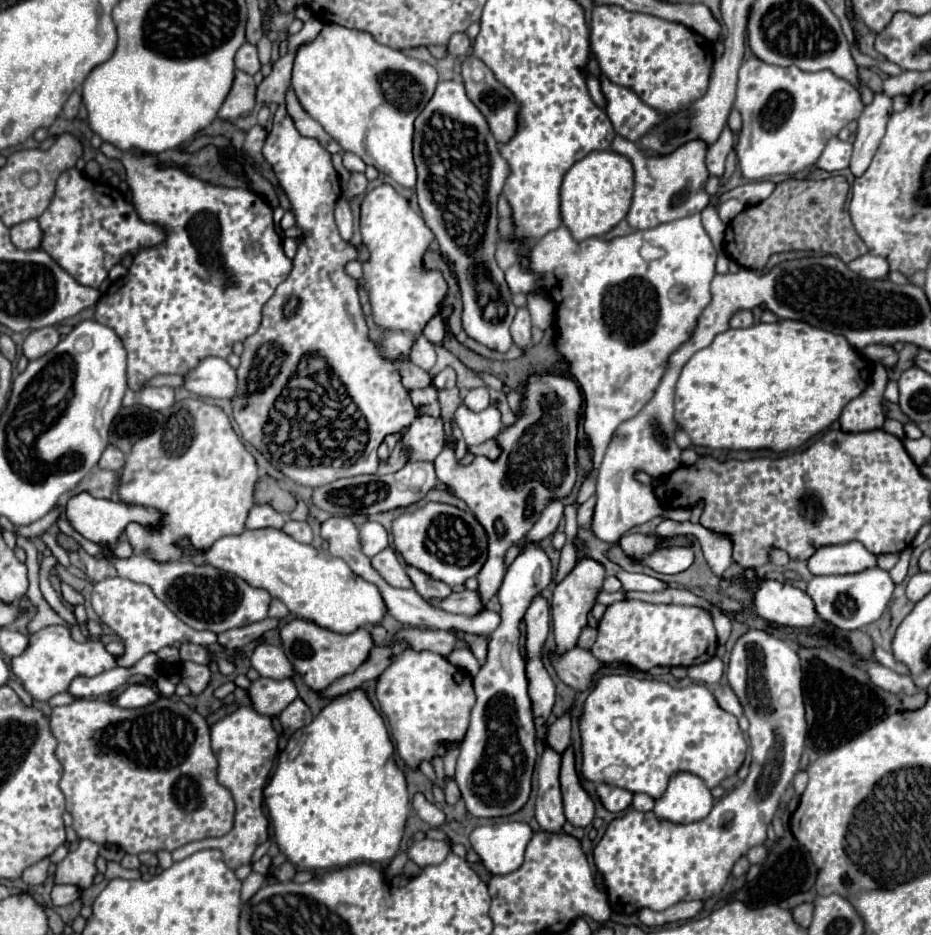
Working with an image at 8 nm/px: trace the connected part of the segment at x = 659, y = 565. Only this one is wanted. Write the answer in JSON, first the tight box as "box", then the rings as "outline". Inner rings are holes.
{"box":[642,547,694,573],"outline":[[[664,547],[656,553],[652,553],[642,563],[652,567],[658,573],[680,573],[688,569],[694,561],[694,553],[688,547]]]}

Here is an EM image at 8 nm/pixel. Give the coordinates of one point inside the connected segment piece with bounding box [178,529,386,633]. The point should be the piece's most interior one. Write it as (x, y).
(313, 585)

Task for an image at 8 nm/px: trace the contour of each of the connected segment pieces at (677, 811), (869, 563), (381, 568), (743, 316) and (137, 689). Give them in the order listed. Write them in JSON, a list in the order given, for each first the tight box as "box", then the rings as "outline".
[{"box":[654,771,714,823],"outline":[[[676,771],[662,797],[656,799],[654,813],[660,819],[692,823],[710,813],[714,799],[700,777],[688,771]]]},{"box":[808,541,876,575],"outline":[[[858,541],[818,549],[808,559],[808,569],[814,575],[850,575],[862,573],[864,569],[872,569],[876,565],[876,555],[868,553]]]},{"box":[372,547,412,589],"outline":[[[390,547],[380,551],[376,557],[372,557],[372,565],[392,587],[402,587],[402,589],[412,587],[412,581],[404,571],[402,561],[396,557],[396,553]]]},{"box":[730,309,754,327],"outline":[[[740,309],[740,311],[736,311],[734,315],[732,315],[732,319],[730,319],[730,327],[750,327],[752,325],[752,321],[754,321],[754,317],[752,317],[752,311],[748,311],[748,309]]]},{"box":[116,685,158,709],"outline":[[[126,685],[124,691],[120,693],[116,705],[124,707],[124,709],[138,709],[138,707],[150,705],[156,699],[158,699],[158,693],[146,685]]]}]

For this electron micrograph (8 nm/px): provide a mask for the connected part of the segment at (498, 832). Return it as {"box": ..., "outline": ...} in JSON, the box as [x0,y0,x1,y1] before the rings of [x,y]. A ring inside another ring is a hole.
{"box":[470,823,532,875],"outline":[[[492,823],[480,825],[470,833],[472,849],[492,875],[516,871],[524,861],[524,849],[532,839],[526,823]]]}

